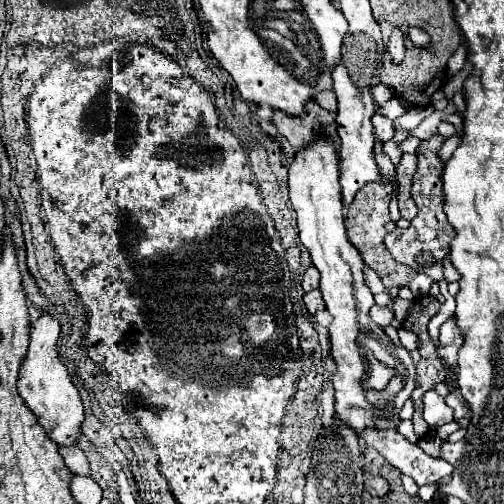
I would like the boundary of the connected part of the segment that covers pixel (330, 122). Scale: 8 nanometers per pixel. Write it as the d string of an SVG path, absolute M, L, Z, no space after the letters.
M310 99L304 105L304 113L298 117L286 115L278 109L274 109L272 115L272 123L278 129L280 135L284 135L290 145L294 145L294 149L302 149L302 145L306 145L308 141L312 141L312 137L318 137L320 133L326 135L334 135L332 139L338 141L336 137L336 113L322 109L314 99Z

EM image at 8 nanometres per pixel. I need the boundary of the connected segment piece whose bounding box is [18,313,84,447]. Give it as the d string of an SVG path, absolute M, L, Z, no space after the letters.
M46 313L32 323L28 357L20 369L18 393L24 399L24 403L28 405L28 409L36 415L36 419L42 425L42 429L46 431L46 435L54 443L66 445L66 447L76 447L80 443L80 435L82 435L84 405L82 405L76 385L72 383L72 379L66 371L66 365L58 357L58 351L56 351L58 335L60 335L60 323Z

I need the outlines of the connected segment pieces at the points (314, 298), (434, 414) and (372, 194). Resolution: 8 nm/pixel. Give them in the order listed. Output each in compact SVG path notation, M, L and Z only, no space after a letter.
M316 289L316 291L310 291L310 293L304 295L304 305L306 305L306 311L308 311L310 315L314 315L316 311L326 309L324 299L322 299L322 293L320 293L318 289Z
M436 391L424 393L424 419L430 425L430 429L438 429L444 423L450 423L454 417L454 411L450 405L446 405L444 397L440 397Z
M382 175L382 183L368 183L360 189L360 193L356 195L356 201L352 201L352 205L348 207L348 213L346 213L346 233L348 233L350 243L356 245L364 263L378 273L378 277L382 279L382 283L388 289L392 289L396 285L408 285L418 275L416 269L408 269L406 265L394 261L394 257L388 253L388 249L384 245L384 237L386 237L386 227L384 225L388 223L390 191L394 191L394 189Z

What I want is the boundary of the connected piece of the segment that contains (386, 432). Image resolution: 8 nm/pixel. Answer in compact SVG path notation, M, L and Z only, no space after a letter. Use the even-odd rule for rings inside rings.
M366 427L360 437L366 445L372 445L390 465L410 475L418 485L432 483L432 477L448 477L454 467L442 459L426 455L418 445L406 441L396 429L372 429Z

